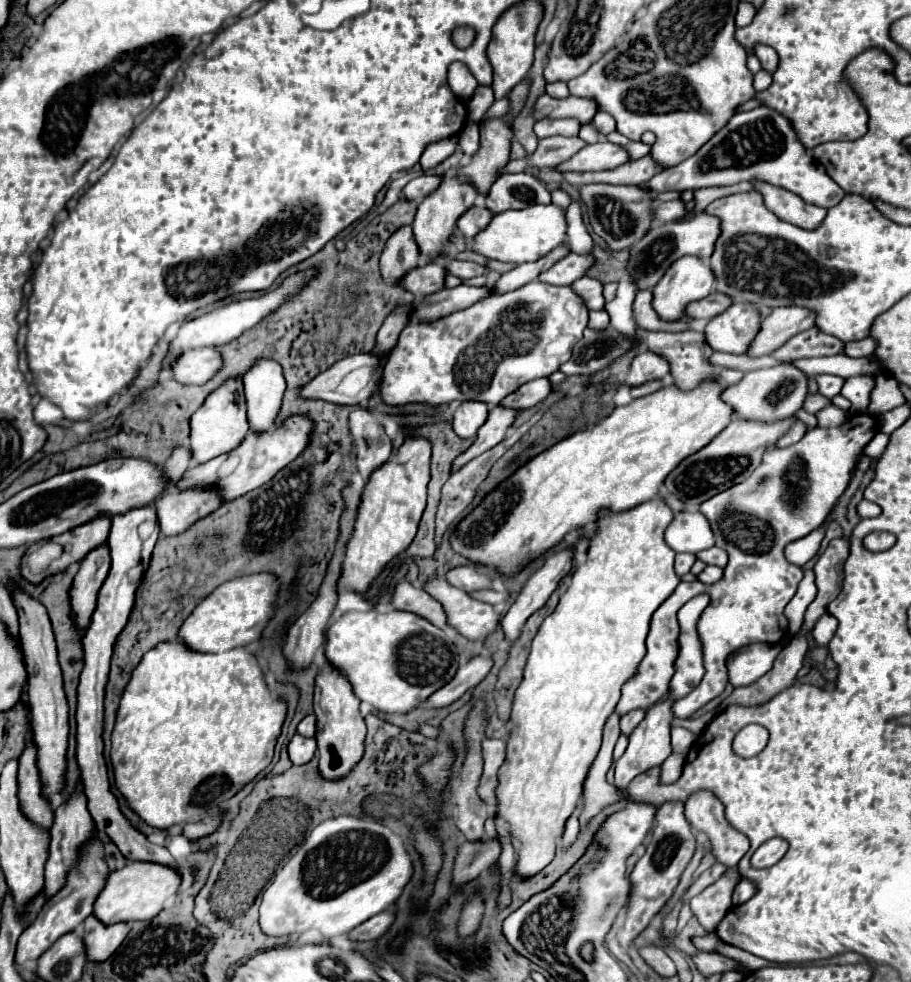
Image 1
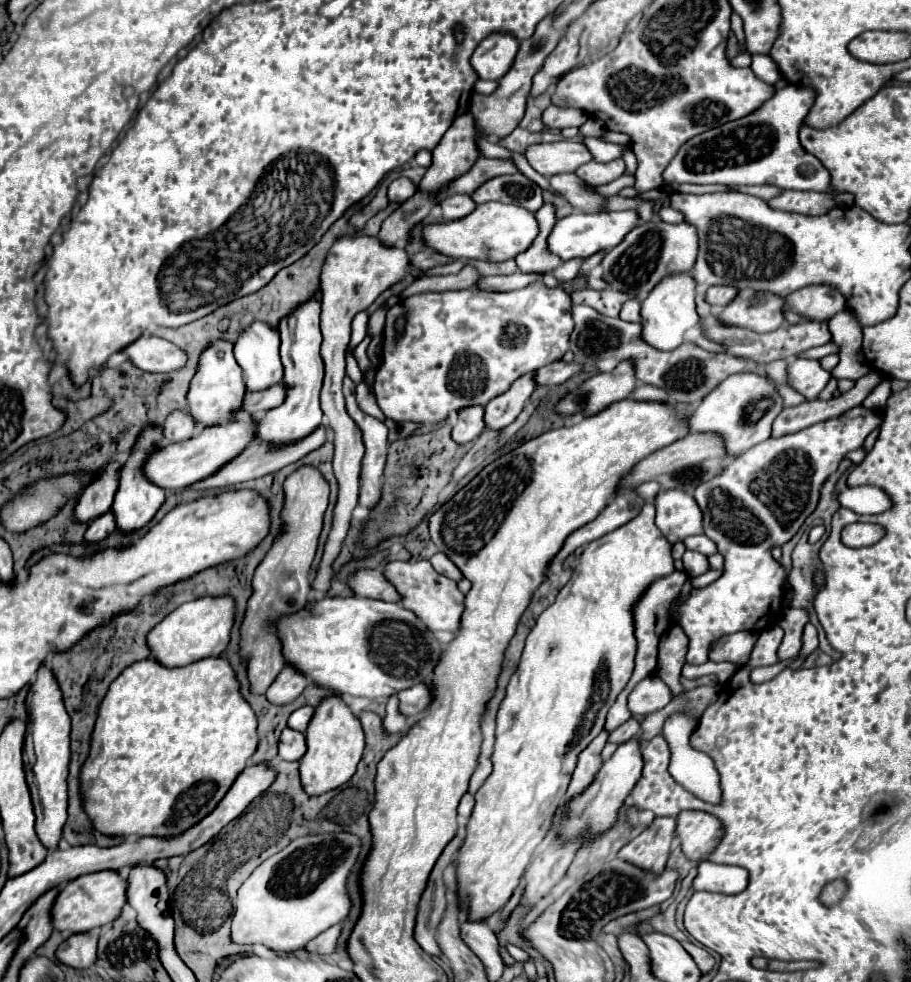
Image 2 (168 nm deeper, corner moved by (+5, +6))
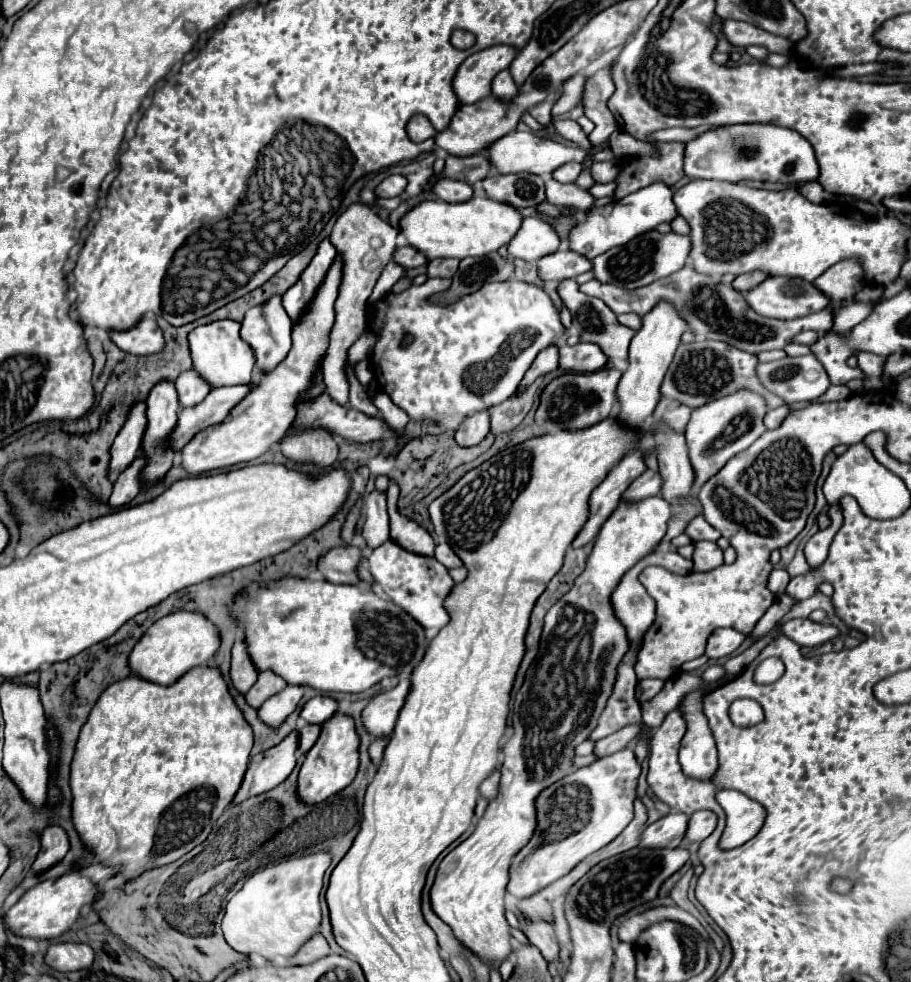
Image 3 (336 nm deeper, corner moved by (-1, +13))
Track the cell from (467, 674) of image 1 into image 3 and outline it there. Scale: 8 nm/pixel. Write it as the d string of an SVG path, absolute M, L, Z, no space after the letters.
M401 680L393 690L375 696L363 710L363 722L373 736L391 734L399 716L399 708L407 700L411 690L411 680Z

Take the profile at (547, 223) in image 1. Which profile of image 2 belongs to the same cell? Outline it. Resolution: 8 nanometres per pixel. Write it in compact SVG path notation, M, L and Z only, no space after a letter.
M485 203L477 205L473 213L447 221L447 223L429 223L423 227L423 243L425 247L447 255L451 259L483 259L483 261L505 261L517 257L517 253L525 251L533 237L537 237L539 225L533 213L521 209L519 205L505 203Z

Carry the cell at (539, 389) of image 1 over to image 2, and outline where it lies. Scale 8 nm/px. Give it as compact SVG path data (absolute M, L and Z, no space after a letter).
M555 361L555 363L549 363L549 365L541 367L541 369L537 369L535 377L537 377L539 385L543 385L543 383L559 385L559 383L565 383L567 379L571 379L573 375L577 375L581 369L583 369L583 365L575 363L575 361L571 361L571 363Z

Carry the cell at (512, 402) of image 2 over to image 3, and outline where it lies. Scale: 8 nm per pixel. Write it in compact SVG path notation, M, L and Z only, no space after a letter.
M549 346L545 348L543 352L537 354L535 362L531 364L531 368L525 372L525 378L521 380L515 396L521 396L541 374L547 374L547 372L553 372L555 368L559 366L559 354L557 354L557 346Z

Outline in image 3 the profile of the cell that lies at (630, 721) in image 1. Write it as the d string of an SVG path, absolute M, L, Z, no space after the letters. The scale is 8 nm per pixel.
M625 726L623 730L617 730L615 734L607 736L607 738L601 738L597 744L595 744L595 754L597 756L609 756L617 750L623 750L627 748L627 744L641 732L643 726Z

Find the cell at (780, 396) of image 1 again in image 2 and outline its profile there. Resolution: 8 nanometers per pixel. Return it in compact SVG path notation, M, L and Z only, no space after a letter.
M737 373L727 377L713 393L709 393L701 405L691 413L687 421L689 433L715 433L725 445L729 457L737 457L757 443L771 437L771 423L781 413L783 401L775 387L755 373Z

